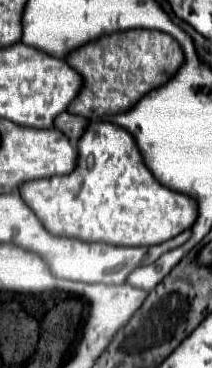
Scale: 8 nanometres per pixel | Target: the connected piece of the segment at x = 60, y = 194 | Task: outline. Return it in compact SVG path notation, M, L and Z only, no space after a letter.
M99 121L97 135L95 125L89 123L77 143L77 153L77 165L69 175L35 179L19 187L23 201L55 237L147 247L163 243L195 223L195 201L157 183L125 129Z

